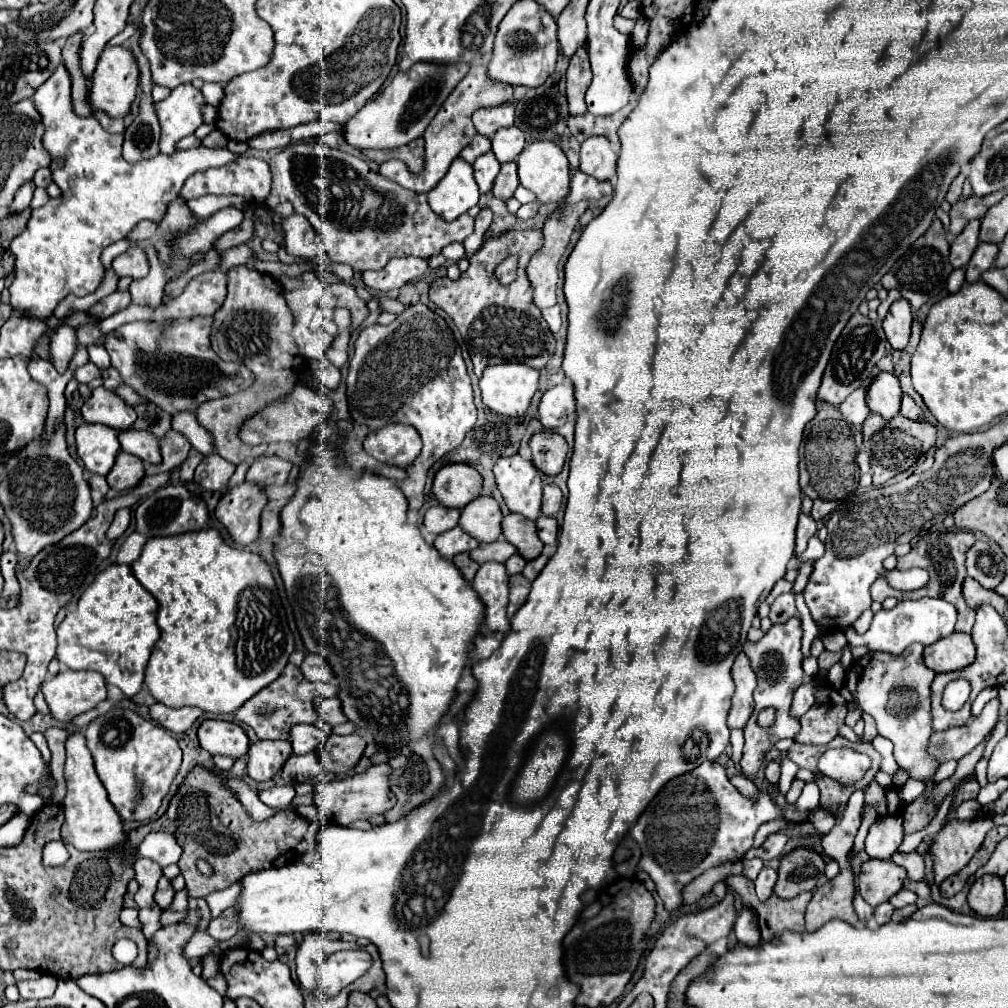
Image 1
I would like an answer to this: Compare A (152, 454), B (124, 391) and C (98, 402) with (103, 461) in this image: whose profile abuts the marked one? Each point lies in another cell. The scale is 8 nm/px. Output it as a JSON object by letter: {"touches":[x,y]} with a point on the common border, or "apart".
{"A":{"touches":[118,440]},"B":"apart","C":{"touches":[102,424]}}

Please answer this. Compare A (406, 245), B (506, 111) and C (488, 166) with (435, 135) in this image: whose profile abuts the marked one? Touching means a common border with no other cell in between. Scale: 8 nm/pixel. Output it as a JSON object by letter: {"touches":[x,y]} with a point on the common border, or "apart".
{"A":{"touches":[397,183]},"B":{"touches":[486,106]},"C":"apart"}

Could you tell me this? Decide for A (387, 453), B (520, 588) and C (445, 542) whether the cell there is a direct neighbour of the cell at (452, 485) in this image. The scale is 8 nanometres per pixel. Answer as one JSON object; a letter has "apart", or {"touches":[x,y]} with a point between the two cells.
{"A":"apart","B":"apart","C":"apart"}

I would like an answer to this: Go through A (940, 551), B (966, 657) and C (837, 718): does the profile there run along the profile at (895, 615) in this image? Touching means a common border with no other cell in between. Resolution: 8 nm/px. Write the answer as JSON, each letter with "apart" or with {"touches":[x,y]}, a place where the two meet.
{"A":{"touches":[936,597]},"B":{"touches":[939,639]},"C":"apart"}

